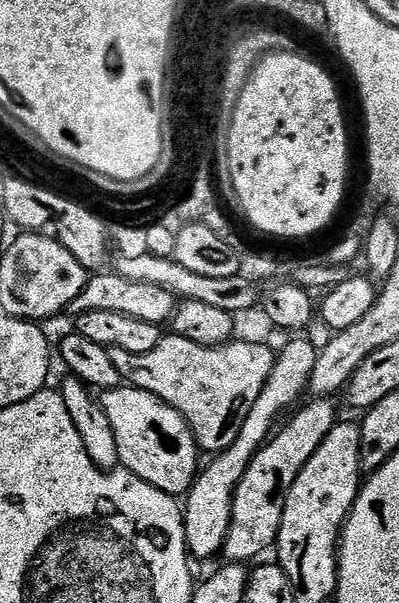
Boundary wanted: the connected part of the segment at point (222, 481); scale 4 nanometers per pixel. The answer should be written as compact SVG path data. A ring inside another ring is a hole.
M295 339L276 356L273 371L262 388L261 395L253 403L245 424L237 439L221 454L216 454L208 466L196 476L191 490L185 497L183 526L185 527L188 554L194 559L216 557L222 552L229 523L232 522L232 501L236 487L248 470L256 451L266 444L274 430L275 419L310 388L313 369L316 367L318 348L305 339ZM187 501L187 505L186 505ZM197 558L197 559L196 559Z

